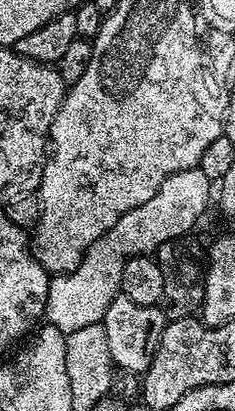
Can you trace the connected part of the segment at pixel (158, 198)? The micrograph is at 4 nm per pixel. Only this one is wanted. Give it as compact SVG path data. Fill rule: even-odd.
M173 175L167 177L163 185L159 185L151 201L135 205L135 209L123 213L119 221L115 221L115 226L125 227L123 231L119 231L119 235L112 229L107 229L103 237L96 239L87 248L75 270L50 278L44 314L48 326L68 333L83 329L83 325L102 322L107 313L107 305L111 305L111 301L119 294L123 269L129 258L132 255L156 253L164 240L173 239L173 195L165 195L165 187L173 187Z

